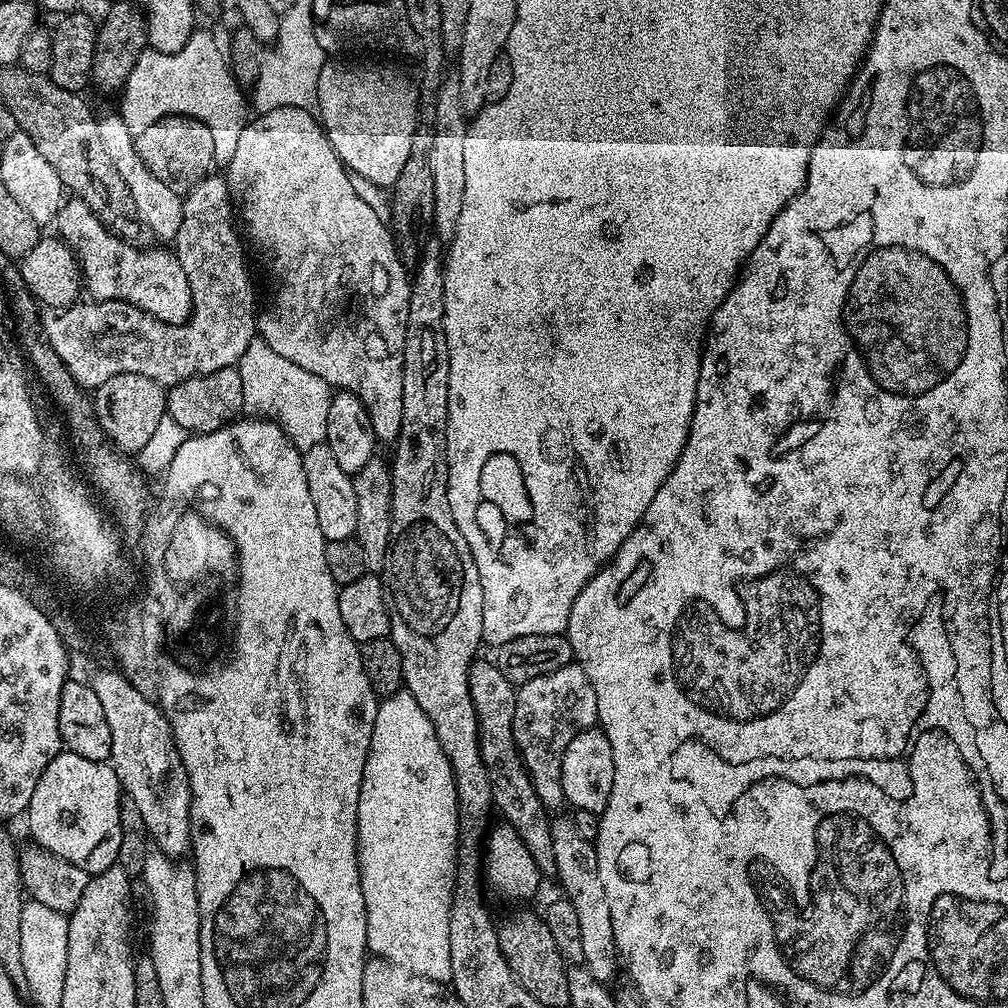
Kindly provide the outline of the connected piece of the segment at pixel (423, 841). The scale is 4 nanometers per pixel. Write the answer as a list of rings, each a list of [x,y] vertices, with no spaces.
[[[403,691],[383,697],[376,705],[374,734],[370,738],[370,750],[362,774],[362,790],[358,794],[358,822],[356,823],[356,857],[360,863],[362,898],[366,902],[368,952],[373,957],[389,960],[391,964],[406,970],[411,976],[421,976],[439,984],[444,984],[452,979],[450,910],[452,909],[452,893],[456,891],[456,850],[460,842],[460,817],[460,808],[456,804],[456,779],[438,738],[432,735],[432,723],[430,718],[426,718],[426,710],[422,710],[422,706],[418,706],[418,702],[406,698]]]

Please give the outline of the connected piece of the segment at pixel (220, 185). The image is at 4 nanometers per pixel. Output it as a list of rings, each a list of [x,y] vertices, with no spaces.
[[[209,174],[187,189],[186,195],[183,197],[182,226],[178,226],[178,234],[174,241],[174,251],[178,259],[180,259],[182,270],[186,270],[186,278],[190,278],[192,316],[186,324],[167,324],[160,319],[154,318],[153,315],[146,314],[145,311],[138,310],[132,304],[124,303],[121,300],[93,301],[87,302],[88,304],[78,302],[59,313],[61,320],[64,321],[64,344],[62,343],[62,346],[58,347],[58,358],[62,358],[62,362],[66,362],[70,374],[74,374],[75,381],[82,385],[82,387],[94,390],[98,386],[102,386],[107,379],[114,378],[117,374],[142,374],[143,377],[154,378],[154,382],[165,386],[181,384],[182,382],[186,382],[186,378],[194,378],[202,374],[214,374],[214,370],[222,370],[223,368],[239,365],[242,354],[246,354],[246,346],[250,346],[250,342],[257,339],[258,304],[256,308],[256,288],[252,285],[252,276],[248,273],[248,260],[244,257],[243,246],[240,245],[241,233],[238,231],[238,224],[234,219],[232,198],[228,195],[228,181],[223,175],[216,175]]]

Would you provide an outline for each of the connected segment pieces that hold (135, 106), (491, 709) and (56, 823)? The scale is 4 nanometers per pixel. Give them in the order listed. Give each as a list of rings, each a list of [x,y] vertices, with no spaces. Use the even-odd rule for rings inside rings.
[[[193,31],[192,37],[177,53],[180,56],[178,76],[170,78],[150,78],[150,80],[172,80],[172,82],[146,82],[142,68],[136,64],[130,78],[124,83],[122,95],[124,101],[118,108],[119,115],[124,117],[126,126],[133,137],[142,134],[146,126],[154,126],[164,116],[192,116],[201,120],[214,134],[216,159],[226,162],[234,158],[234,149],[238,146],[238,137],[246,123],[244,116],[244,96],[236,85],[233,69],[226,59],[222,48],[208,32]]]
[[[483,658],[473,660],[468,681],[470,682],[470,698],[474,702],[474,710],[478,718],[478,730],[480,731],[480,761],[486,766],[495,811],[497,813],[500,811],[508,819],[509,825],[507,827],[516,832],[518,838],[522,838],[523,848],[530,850],[530,858],[534,858],[534,862],[540,868],[541,873],[555,873],[556,863],[554,862],[550,812],[538,798],[538,794],[532,785],[532,779],[529,778],[524,765],[524,759],[520,756],[518,746],[514,742],[514,706],[516,705],[517,685],[509,682],[506,674],[502,674],[502,670],[498,670],[495,662],[491,659],[483,660]]]
[[[62,750],[50,766],[42,770],[42,778],[38,778],[38,786],[34,786],[26,813],[28,832],[32,835],[29,837],[83,872],[95,874],[111,868],[119,861],[116,859],[124,844],[120,800],[120,779],[111,763]]]

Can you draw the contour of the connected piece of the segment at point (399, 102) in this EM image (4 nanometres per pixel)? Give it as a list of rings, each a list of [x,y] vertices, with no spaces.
[[[329,59],[318,77],[317,106],[315,111],[324,133],[330,138],[330,146],[338,154],[349,172],[370,178],[379,188],[388,190],[398,181],[398,174],[410,153],[410,142],[419,112],[419,90],[408,76],[392,68],[379,68],[376,64],[343,64],[343,59]]]

